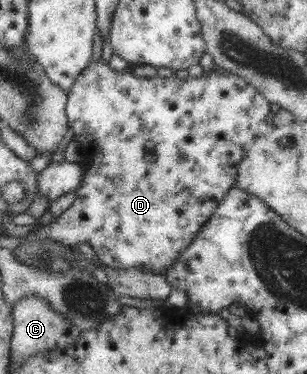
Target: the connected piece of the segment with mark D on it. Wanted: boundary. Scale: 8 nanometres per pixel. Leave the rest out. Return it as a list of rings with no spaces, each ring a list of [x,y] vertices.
[[[97,59],[87,66],[70,87],[66,104],[66,116],[69,127],[73,129],[73,139],[79,146],[86,146],[85,155],[89,157],[89,164],[82,177],[81,185],[76,190],[75,201],[59,217],[47,225],[38,225],[35,230],[39,239],[51,239],[74,248],[77,243],[85,243],[95,250],[97,257],[106,266],[112,268],[137,268],[149,271],[151,274],[163,274],[169,266],[174,266],[181,252],[184,252],[193,237],[199,233],[201,226],[213,215],[216,207],[221,203],[225,194],[236,185],[236,164],[241,161],[242,155],[252,146],[252,143],[267,135],[273,128],[271,105],[261,92],[257,91],[246,79],[240,75],[222,72],[218,69],[206,71],[200,77],[188,76],[180,79],[176,75],[170,77],[138,77],[128,71],[115,71],[107,62]]]

